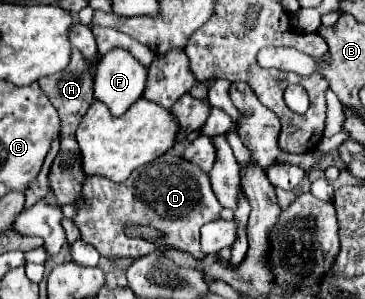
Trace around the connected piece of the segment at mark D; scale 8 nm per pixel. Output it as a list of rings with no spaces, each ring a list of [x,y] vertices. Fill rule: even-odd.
[[[172,150],[156,158],[154,162],[134,170],[122,184],[114,184],[104,178],[86,178],[82,194],[74,200],[74,206],[78,208],[78,212],[72,222],[80,228],[80,240],[92,244],[104,258],[140,258],[160,244],[170,244],[182,252],[192,254],[196,260],[204,260],[204,252],[198,244],[200,228],[206,222],[218,220],[222,210],[218,198],[210,188],[208,174],[196,170],[196,166],[184,162],[180,154]],[[130,222],[158,228],[164,232],[164,238],[156,244],[146,244],[140,238],[128,238],[126,228]]]

